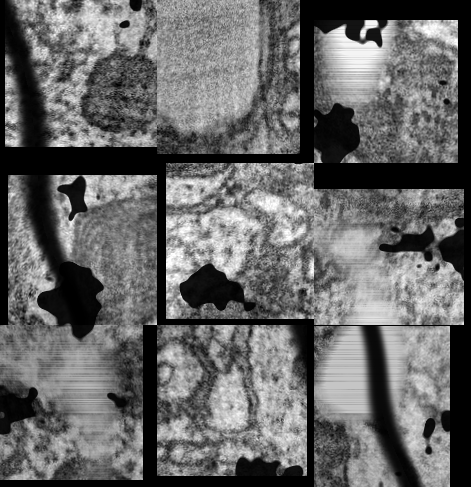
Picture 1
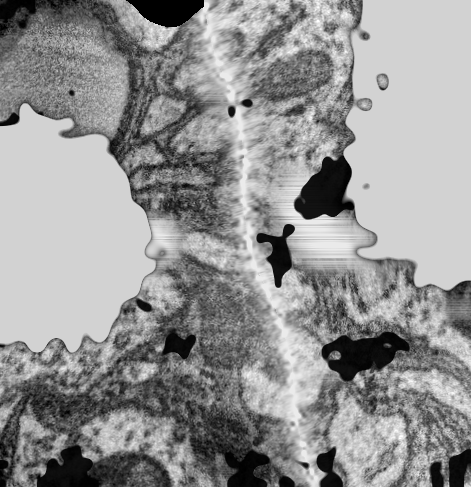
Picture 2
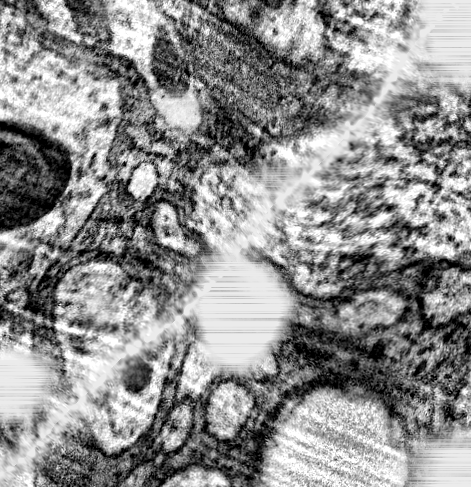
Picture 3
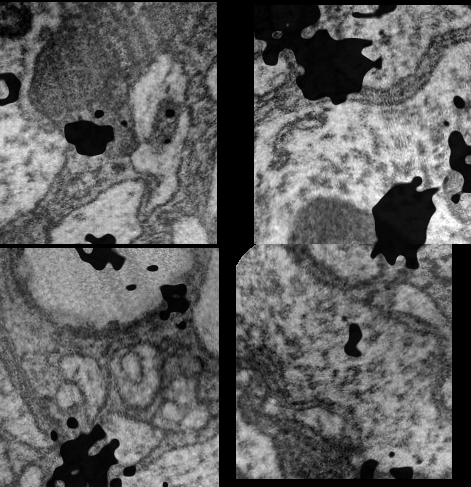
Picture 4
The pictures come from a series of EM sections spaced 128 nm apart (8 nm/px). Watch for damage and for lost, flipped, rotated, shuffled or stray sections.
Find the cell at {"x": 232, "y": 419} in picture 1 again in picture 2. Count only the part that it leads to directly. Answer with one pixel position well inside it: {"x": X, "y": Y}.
{"x": 204, "y": 134}

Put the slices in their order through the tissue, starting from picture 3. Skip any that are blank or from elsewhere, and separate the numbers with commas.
3, 1, 4, 2

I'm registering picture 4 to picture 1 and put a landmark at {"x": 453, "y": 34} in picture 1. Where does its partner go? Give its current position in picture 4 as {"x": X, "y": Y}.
{"x": 144, "y": 128}

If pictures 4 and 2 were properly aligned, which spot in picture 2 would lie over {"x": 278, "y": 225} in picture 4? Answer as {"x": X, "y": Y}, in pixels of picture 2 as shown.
{"x": 435, "y": 344}

